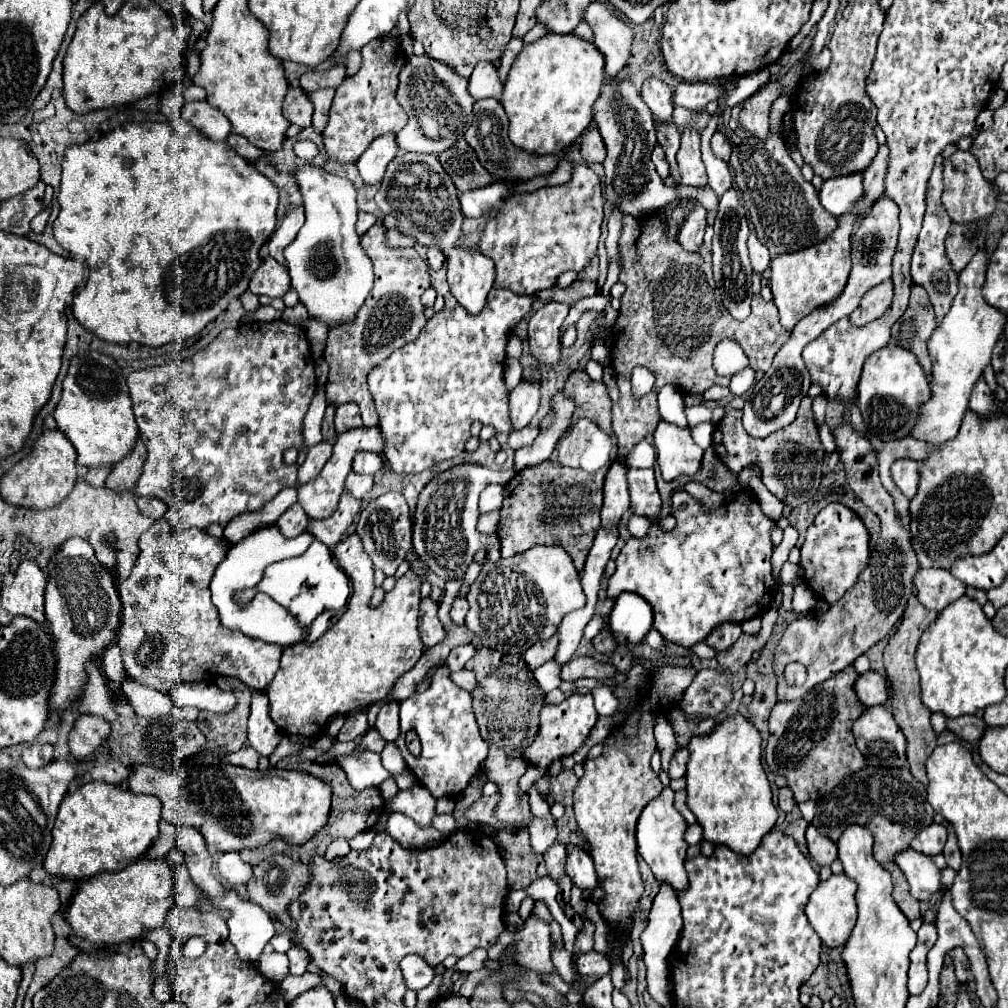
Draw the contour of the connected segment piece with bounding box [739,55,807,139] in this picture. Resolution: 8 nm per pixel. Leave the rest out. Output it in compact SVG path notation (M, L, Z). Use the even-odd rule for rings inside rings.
M807 55L799 63L795 63L787 75L781 77L781 83L779 81L769 81L761 91L757 91L753 97L749 97L743 103L739 123L743 125L745 131L755 135L757 139L767 139L767 135L771 135L771 123L769 123L771 105L777 97L793 93L795 85L801 79L805 59L807 59Z

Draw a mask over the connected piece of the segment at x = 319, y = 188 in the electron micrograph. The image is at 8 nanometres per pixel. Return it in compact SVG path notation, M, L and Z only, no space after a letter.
M305 165L295 173L301 187L305 225L297 237L285 247L285 261L291 285L309 311L309 317L325 323L329 329L351 323L373 287L373 267L369 255L361 247L355 231L357 193L349 179L327 173L313 165Z

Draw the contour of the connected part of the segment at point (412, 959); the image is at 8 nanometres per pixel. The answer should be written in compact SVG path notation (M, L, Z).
M407 955L401 961L401 971L403 971L403 979L407 989L411 991L421 991L423 987L427 987L433 977L435 971L431 965L427 965L423 959L419 959L419 955Z

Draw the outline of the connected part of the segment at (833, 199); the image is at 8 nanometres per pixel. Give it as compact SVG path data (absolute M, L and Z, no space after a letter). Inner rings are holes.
M853 173L823 181L823 187L819 189L819 199L823 201L823 207L833 217L839 217L843 211L847 211L855 201L863 197L861 179L861 173Z

